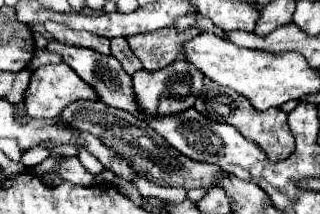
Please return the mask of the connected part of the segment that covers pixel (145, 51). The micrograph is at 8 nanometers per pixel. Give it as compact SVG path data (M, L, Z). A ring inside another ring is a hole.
M165 28L147 34L133 34L127 36L131 52L141 60L143 68L159 70L171 64L177 58L183 58L183 44L195 38L201 30L187 28L183 32L175 28ZM165 34L165 36L163 36ZM165 38L165 40L163 40Z

